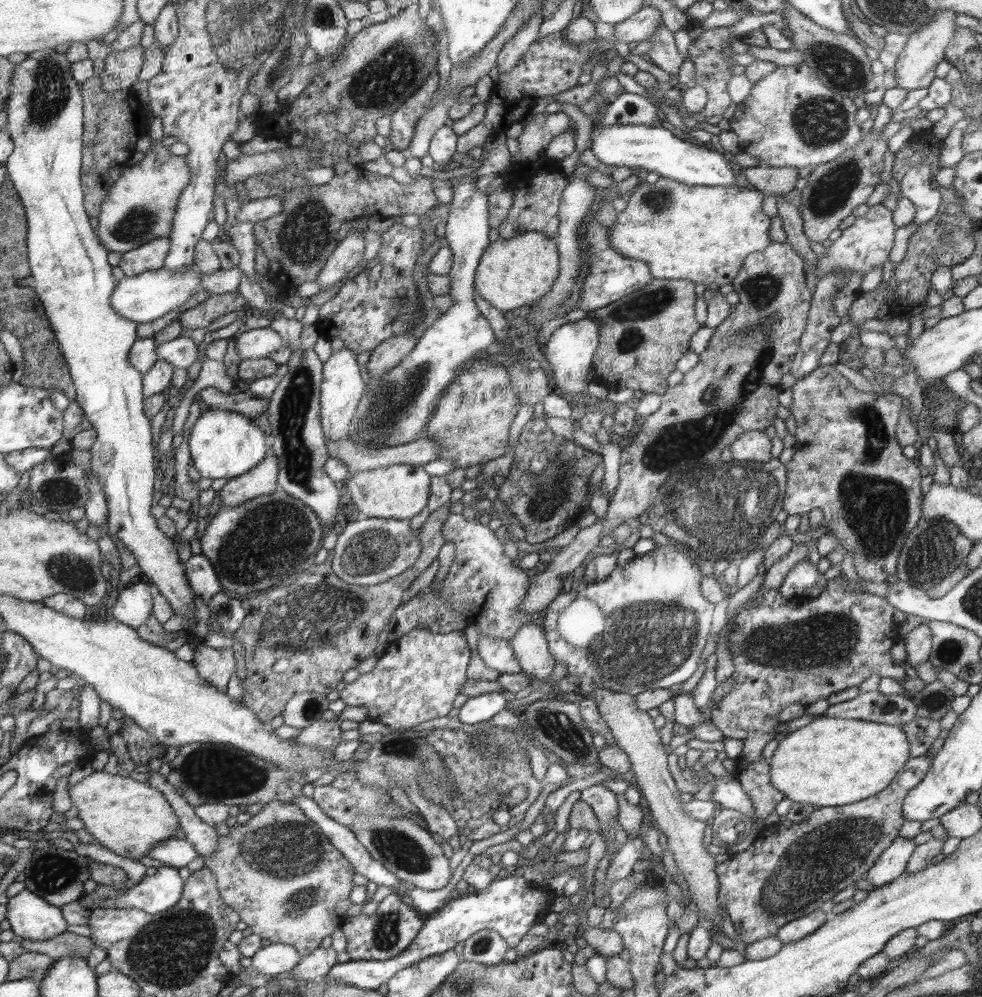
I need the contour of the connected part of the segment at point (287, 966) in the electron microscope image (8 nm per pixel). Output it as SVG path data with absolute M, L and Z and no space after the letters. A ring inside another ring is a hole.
M270 944L254 953L252 968L258 974L268 974L271 978L292 971L302 960L302 955L287 944Z

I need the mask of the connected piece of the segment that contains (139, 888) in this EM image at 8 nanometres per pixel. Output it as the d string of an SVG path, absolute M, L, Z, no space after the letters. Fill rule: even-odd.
M160 865L154 875L144 877L134 887L130 887L129 892L122 893L120 897L106 897L102 905L96 905L96 908L139 908L154 914L180 901L184 883L177 868Z

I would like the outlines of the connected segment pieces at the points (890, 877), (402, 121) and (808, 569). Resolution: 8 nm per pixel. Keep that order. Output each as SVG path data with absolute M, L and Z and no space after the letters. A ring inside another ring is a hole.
M898 837L897 840L881 854L881 858L873 865L865 876L874 887L890 884L902 876L908 869L909 861L917 850L917 843L912 838Z
M434 70L426 82L421 83L418 92L391 114L391 134L387 139L390 148L405 152L414 136L416 123L430 109L430 99L438 90L438 82L440 76Z
M800 561L785 576L778 591L782 597L791 599L797 595L802 595L806 588L822 584L824 586L824 573L818 570L817 565L808 561Z

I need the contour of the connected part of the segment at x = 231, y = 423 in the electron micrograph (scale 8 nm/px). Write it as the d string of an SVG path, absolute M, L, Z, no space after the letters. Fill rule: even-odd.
M202 410L190 430L188 447L201 478L213 480L242 477L264 461L268 453L265 430L247 416L230 410Z

